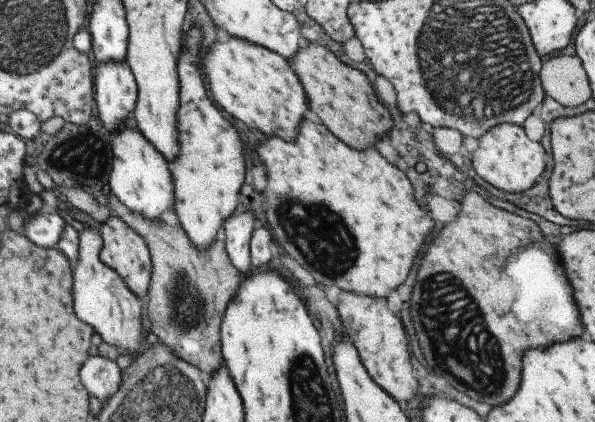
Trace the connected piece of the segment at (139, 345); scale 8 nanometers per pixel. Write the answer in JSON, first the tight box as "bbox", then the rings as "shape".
{"bbox":[72,227,150,355],"shape":[[[90,227],[82,230],[79,240],[78,262],[72,266],[72,298],[74,298],[74,310],[78,318],[90,324],[108,346],[116,346],[126,355],[139,355],[150,340],[146,327],[141,322],[145,304],[126,286],[116,270],[112,270],[100,260],[102,240],[98,229]]]}

